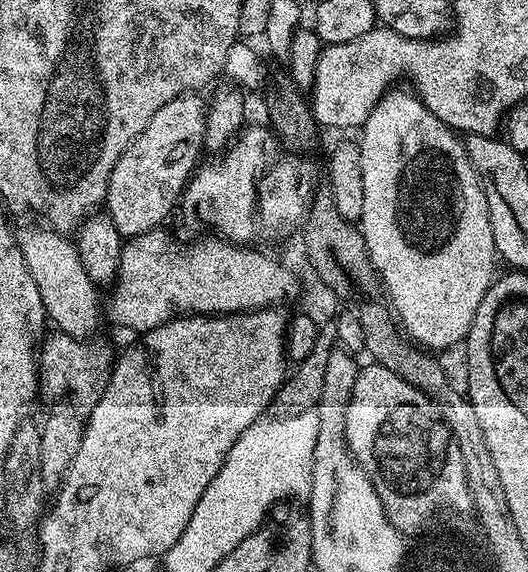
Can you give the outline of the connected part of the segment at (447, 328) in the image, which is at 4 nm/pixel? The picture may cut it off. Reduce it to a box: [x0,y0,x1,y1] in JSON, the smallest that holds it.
[359,90,499,350]

